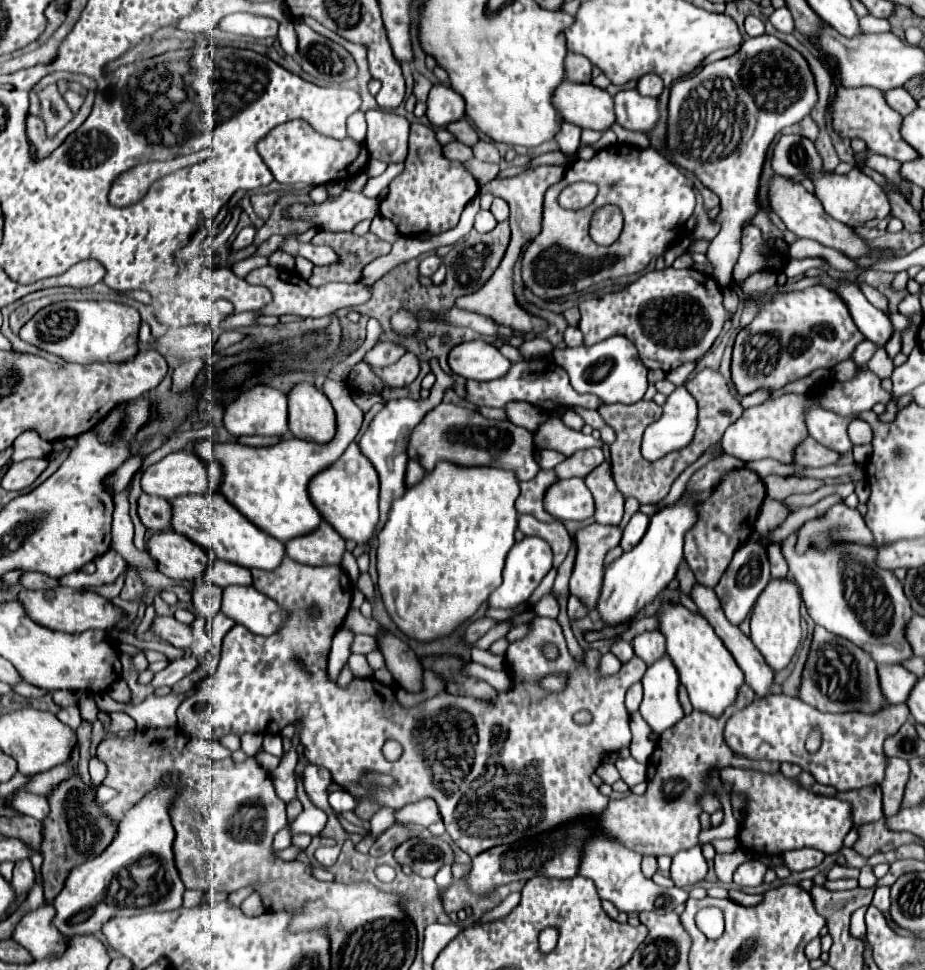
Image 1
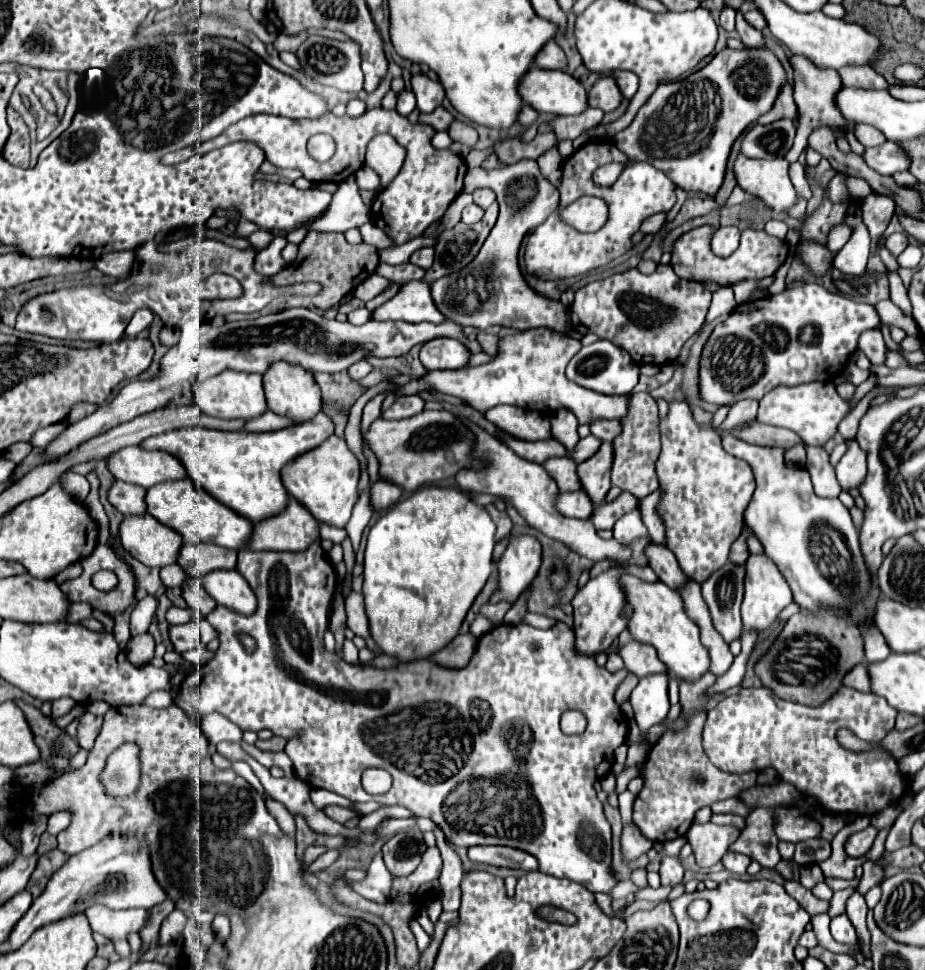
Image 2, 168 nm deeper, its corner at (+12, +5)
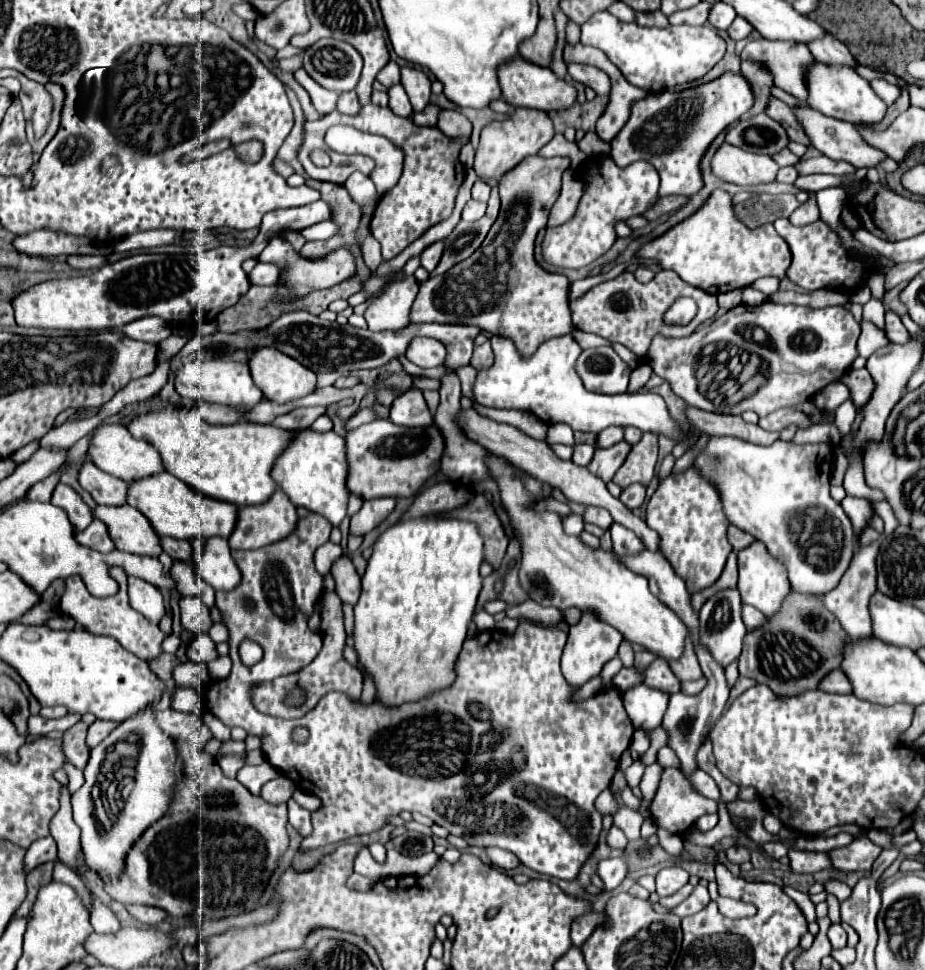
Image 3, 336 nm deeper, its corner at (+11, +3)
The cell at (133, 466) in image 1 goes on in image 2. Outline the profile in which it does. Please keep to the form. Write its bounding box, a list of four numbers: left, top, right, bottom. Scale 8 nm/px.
[142,412,334,522]

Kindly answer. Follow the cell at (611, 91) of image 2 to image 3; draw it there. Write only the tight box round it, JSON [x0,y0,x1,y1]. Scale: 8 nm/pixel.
[567,64,611,96]

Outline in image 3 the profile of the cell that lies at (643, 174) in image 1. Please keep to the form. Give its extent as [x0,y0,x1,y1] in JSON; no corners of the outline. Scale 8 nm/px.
[541,156,659,268]

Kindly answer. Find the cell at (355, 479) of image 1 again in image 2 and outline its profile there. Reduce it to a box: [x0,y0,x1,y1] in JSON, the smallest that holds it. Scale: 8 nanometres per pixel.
[282,434,360,528]

